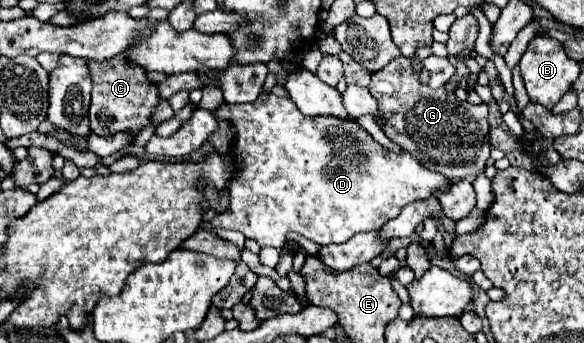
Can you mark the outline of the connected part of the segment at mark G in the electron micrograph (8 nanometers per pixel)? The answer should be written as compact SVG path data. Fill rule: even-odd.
M430 47L416 51L412 59L400 55L372 75L370 93L378 99L378 111L382 115L380 129L400 145L404 151L414 155L430 171L438 171L448 179L476 177L484 171L486 159L490 157L490 125L488 125L488 105L470 105L468 101L458 101L446 85L432 89L420 81L420 73L414 71L412 61L430 55Z

